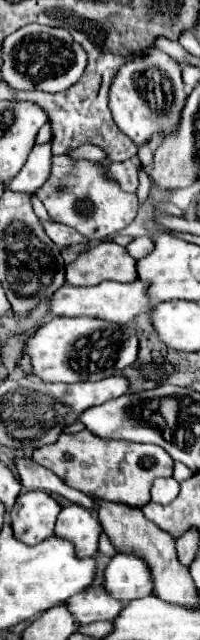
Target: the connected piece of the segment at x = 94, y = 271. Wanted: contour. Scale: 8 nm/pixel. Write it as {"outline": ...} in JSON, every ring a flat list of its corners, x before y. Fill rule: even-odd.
{"outline":[[101,241,67,265,65,279,69,285,81,287,99,285,101,281,129,283,137,279,137,261,129,257,125,247,113,241]]}

